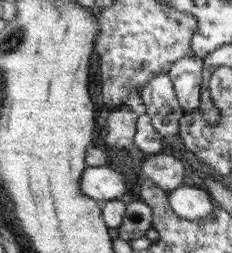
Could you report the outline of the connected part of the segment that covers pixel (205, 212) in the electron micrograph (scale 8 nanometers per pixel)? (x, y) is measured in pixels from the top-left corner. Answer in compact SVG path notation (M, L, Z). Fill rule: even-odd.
M181 186L170 192L170 204L175 213L190 222L209 218L215 209L212 195L197 186Z

